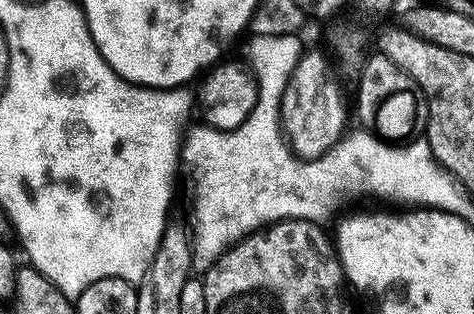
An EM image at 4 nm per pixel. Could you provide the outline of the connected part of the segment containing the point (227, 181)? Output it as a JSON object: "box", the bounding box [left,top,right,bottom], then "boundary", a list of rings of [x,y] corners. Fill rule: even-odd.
{"box":[181,87,363,271],"boundary":[[[263,87],[263,93],[258,93],[253,110],[246,116],[244,123],[235,129],[215,129],[205,123],[188,128],[185,140],[181,145],[181,161],[191,168],[191,177],[195,180],[195,218],[189,224],[191,238],[191,267],[195,271],[206,271],[214,265],[221,254],[236,245],[238,241],[249,234],[274,225],[276,221],[302,219],[323,223],[331,211],[338,205],[343,192],[351,185],[351,180],[362,174],[363,168],[351,155],[352,142],[340,140],[338,146],[330,149],[315,161],[305,161],[296,157],[286,140],[283,140],[280,103],[283,94],[279,87]]]}

